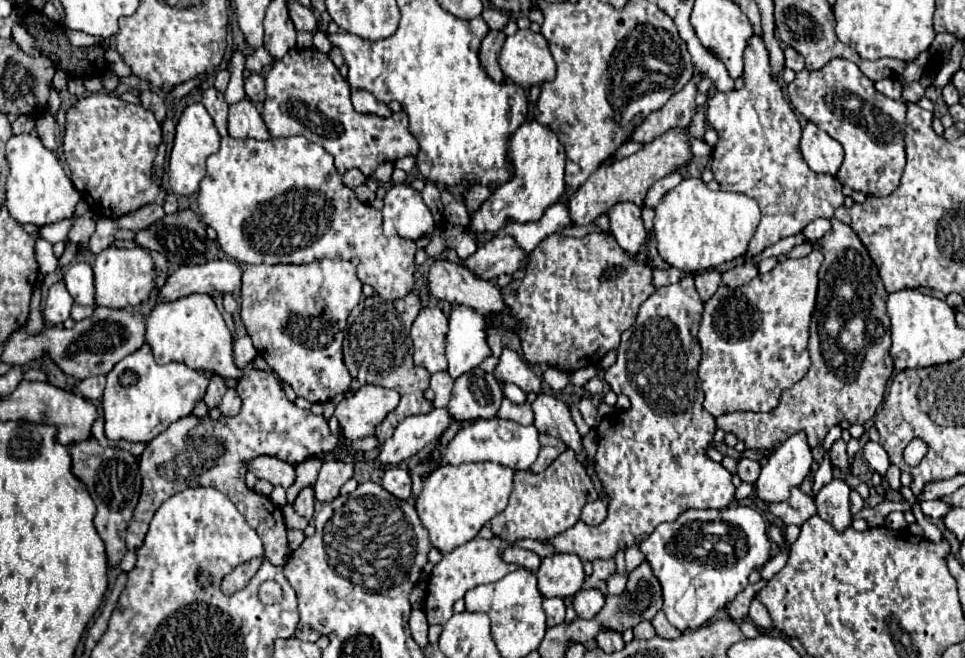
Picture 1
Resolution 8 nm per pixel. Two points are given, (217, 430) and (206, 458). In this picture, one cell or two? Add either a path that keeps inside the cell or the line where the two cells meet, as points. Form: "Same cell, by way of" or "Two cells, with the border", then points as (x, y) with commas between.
Same cell, by way of (215, 444)

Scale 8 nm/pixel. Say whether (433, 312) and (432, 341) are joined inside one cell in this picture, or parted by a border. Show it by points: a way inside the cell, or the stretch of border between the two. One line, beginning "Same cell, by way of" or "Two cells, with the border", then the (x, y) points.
Same cell, by way of (426, 326)

